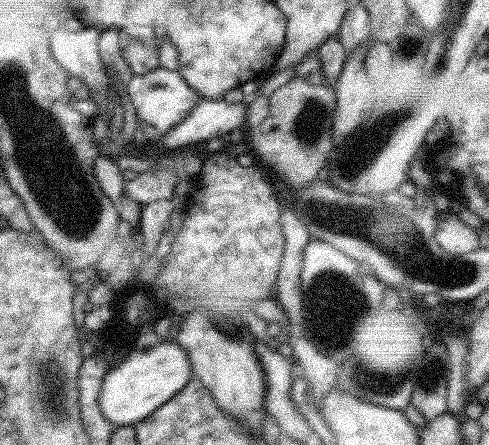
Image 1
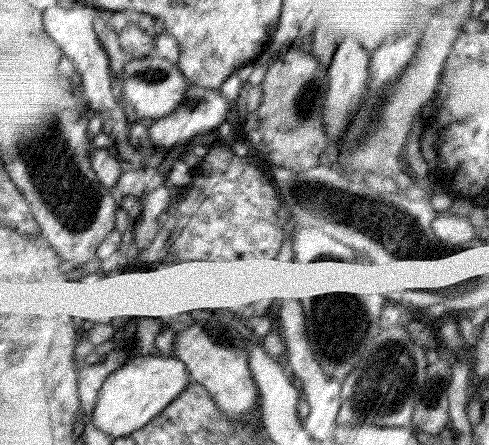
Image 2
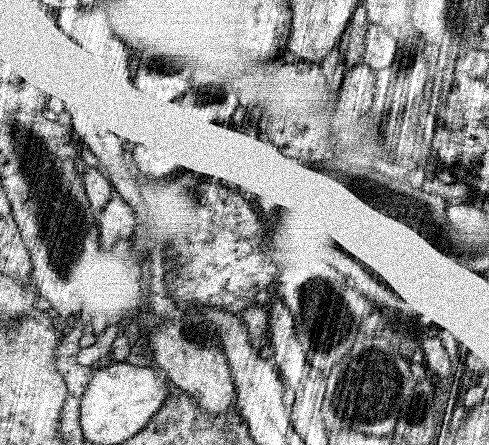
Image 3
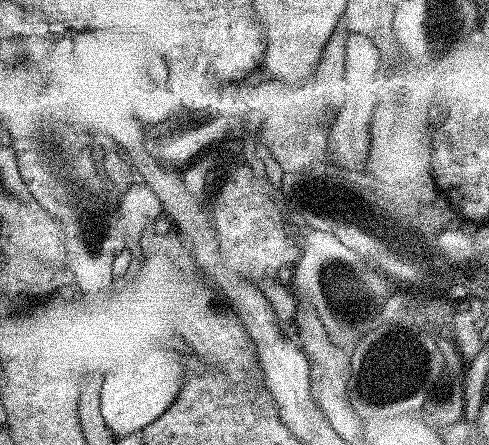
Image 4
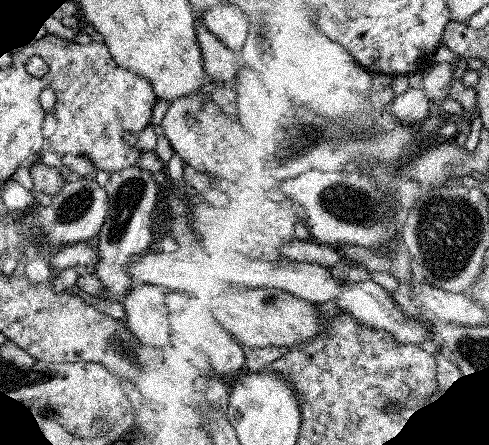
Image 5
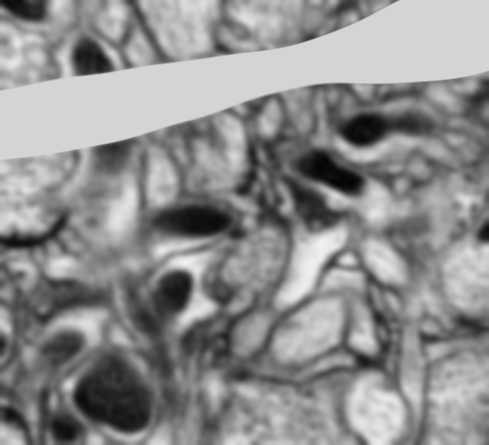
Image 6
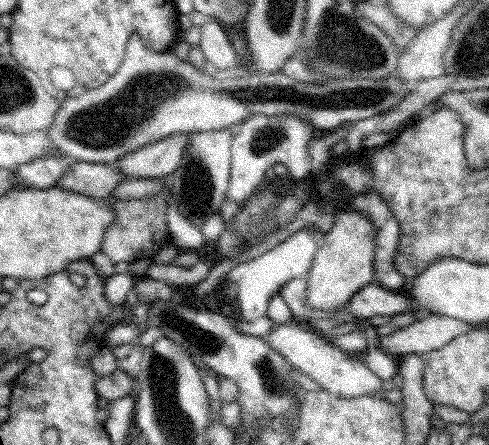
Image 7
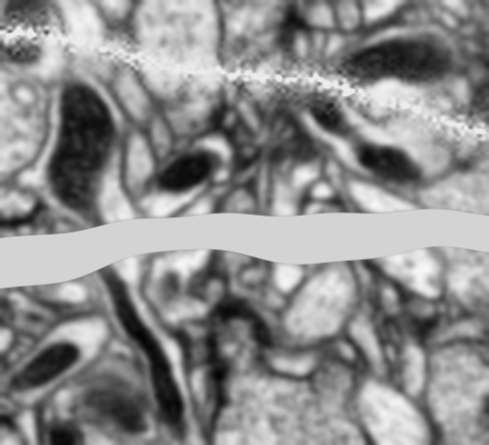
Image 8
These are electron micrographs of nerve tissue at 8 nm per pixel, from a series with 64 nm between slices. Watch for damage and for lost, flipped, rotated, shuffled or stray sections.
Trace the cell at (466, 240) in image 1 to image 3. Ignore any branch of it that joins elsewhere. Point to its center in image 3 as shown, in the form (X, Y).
(464, 217)

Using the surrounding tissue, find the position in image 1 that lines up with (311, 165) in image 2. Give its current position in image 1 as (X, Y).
(312, 176)

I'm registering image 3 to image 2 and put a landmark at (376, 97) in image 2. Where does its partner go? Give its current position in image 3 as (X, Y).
(389, 106)

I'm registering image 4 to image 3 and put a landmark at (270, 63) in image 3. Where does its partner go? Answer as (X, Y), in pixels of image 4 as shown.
(247, 84)

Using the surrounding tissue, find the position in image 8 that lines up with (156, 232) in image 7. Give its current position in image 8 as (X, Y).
(204, 125)

